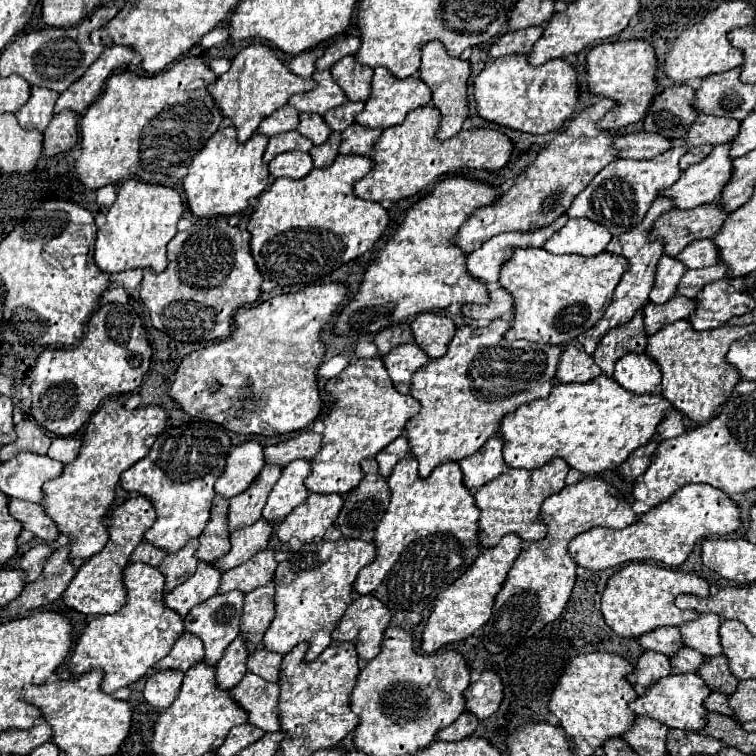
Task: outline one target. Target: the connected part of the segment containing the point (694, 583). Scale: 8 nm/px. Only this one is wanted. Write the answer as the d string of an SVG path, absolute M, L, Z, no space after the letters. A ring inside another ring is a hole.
M631 562L609 578L601 598L601 612L607 626L615 634L623 638L639 638L661 626L681 626L699 618L697 612L683 612L675 606L675 598L679 594L697 594L701 598L707 598L709 584L695 574L665 570L649 562Z

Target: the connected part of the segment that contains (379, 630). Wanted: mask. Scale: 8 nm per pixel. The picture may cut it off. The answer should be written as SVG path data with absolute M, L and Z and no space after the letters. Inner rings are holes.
M359 596L341 618L341 624L337 624L333 638L341 642L357 642L359 658L371 660L381 652L391 616L393 612L375 596Z

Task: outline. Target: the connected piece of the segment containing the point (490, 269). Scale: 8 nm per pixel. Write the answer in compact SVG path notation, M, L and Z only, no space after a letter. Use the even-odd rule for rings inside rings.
M561 214L555 222L529 230L529 232L503 232L487 240L479 250L471 252L467 258L467 270L471 276L485 280L487 284L493 284L499 280L501 266L505 260L513 256L517 248L541 248L557 230L563 228L563 224L569 220L567 214Z

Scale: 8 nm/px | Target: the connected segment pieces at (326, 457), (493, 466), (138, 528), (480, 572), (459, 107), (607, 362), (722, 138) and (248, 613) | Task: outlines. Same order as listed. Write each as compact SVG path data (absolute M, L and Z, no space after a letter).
M381 356L351 362L339 376L327 382L325 390L335 396L335 402L323 420L323 448L313 458L313 470L305 480L305 486L317 494L345 494L357 488L365 478L361 460L377 456L377 452L399 438L405 424L419 414L421 404L411 394L399 394L395 390Z
M493 436L481 446L481 450L477 450L473 456L467 456L459 462L467 488L471 490L481 488L489 480L507 472L509 466L503 460L503 444L505 442L501 436Z
M141 494L139 496L129 496L129 500L123 506L115 508L107 518L109 542L105 544L105 548L101 552L91 556L77 570L75 578L71 580L67 590L63 592L65 604L75 608L77 612L87 614L87 616L117 612L117 608L121 608L127 602L127 588L125 588L125 582L123 582L123 570L129 564L131 552L137 548L137 544L141 544L145 532L153 526L153 520L157 520L155 508Z
M507 534L497 546L483 552L475 560L473 568L469 568L469 572L465 572L445 592L441 592L441 596L437 596L437 604L433 606L433 612L423 630L423 644L421 644L423 652L431 654L431 652L437 652L439 648L443 648L445 644L465 640L487 624L487 620L491 618L491 608L495 604L495 596L503 588L509 568L513 566L513 562L521 554L521 550L523 550L523 538L517 534Z
M439 40L429 42L421 48L421 70L419 76L421 80L425 80L429 84L429 88L433 90L433 104L441 110L443 114L443 122L441 128L437 132L437 136L441 140L453 138L461 132L465 118L469 116L469 102L467 102L467 88L469 88L469 74L471 74L471 64L469 60L461 60L455 58L447 52L445 44L441 44Z
M639 308L629 322L613 328L601 338L597 350L593 352L593 358L597 366L603 370L603 374L613 376L613 364L625 352L645 352L647 340L649 334L645 332L643 324L643 308Z
M701 114L693 128L689 128L689 132L685 134L685 138L681 140L673 140L675 146L681 144L689 144L689 146L717 146L717 144L725 144L731 142L733 136L737 136L741 128L741 120L735 118L719 118L719 116L707 116Z
M273 580L265 586L255 588L253 592L245 594L245 608L241 618L241 634L247 632L249 636L249 652L257 648L263 634L267 632L271 620L275 618L275 588Z

